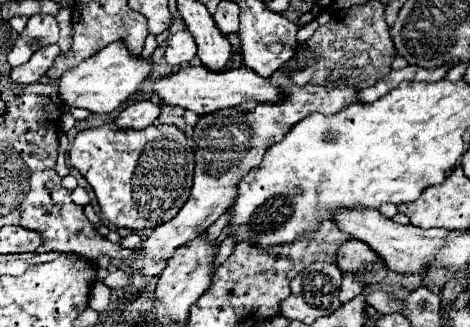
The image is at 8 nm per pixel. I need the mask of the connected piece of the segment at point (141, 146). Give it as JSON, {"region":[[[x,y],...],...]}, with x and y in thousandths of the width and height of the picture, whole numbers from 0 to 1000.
{"region":[[[243,376],[191,388],[162,413],[145,474],[149,505],[166,517],[200,578],[217,657],[247,694],[272,694],[281,706],[328,700],[332,688],[362,676],[404,596],[404,560],[413,535],[413,437],[374,382],[336,376],[315,382],[302,401],[255,394]]]}

